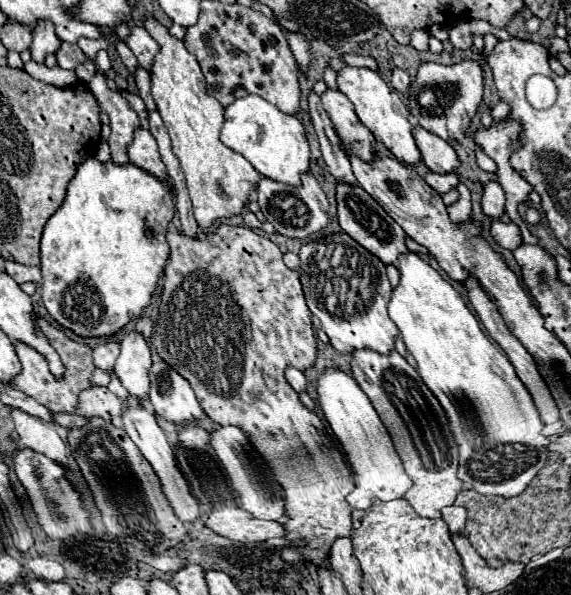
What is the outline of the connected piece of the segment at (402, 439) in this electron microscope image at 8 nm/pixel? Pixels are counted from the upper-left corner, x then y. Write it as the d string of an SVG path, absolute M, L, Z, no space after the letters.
M356 350L350 364L354 380L370 398L378 416L388 428L396 452L406 468L406 474L414 482L414 486L404 494L404 498L420 516L438 518L440 510L454 504L456 494L462 490L462 482L456 476L458 450L450 430L446 428L444 408L424 384L420 374L396 350L392 350L390 354Z

